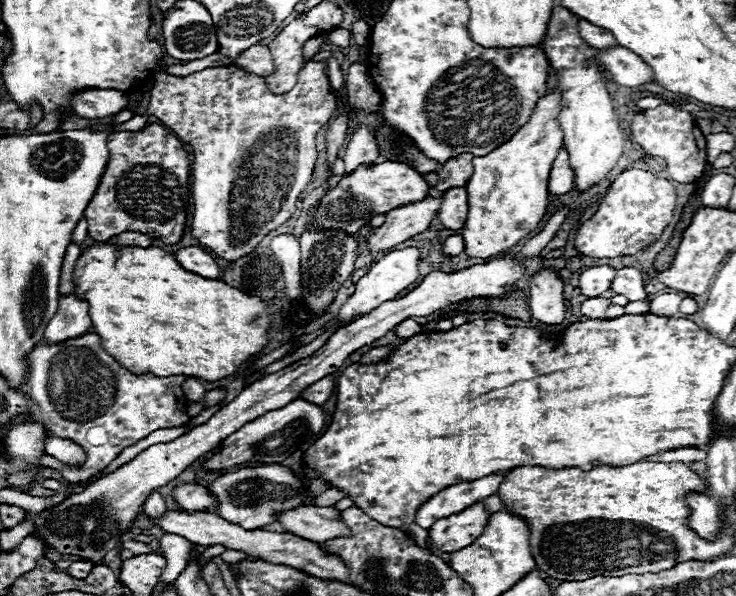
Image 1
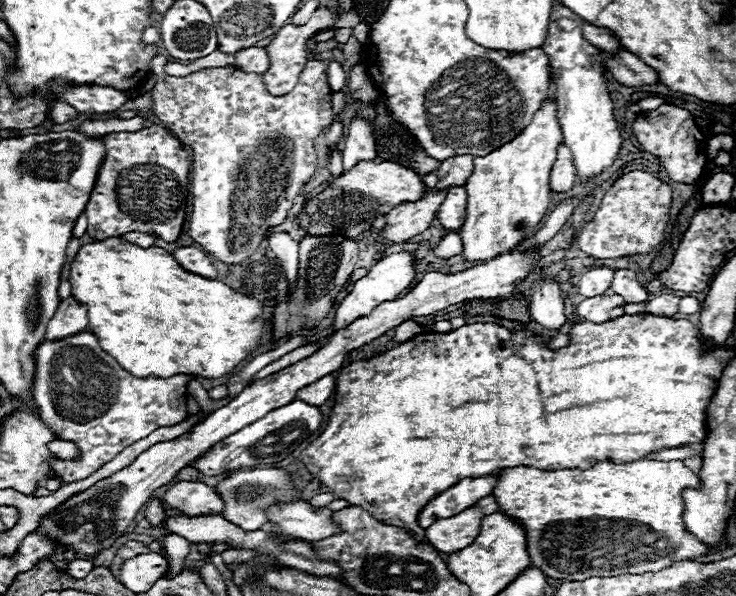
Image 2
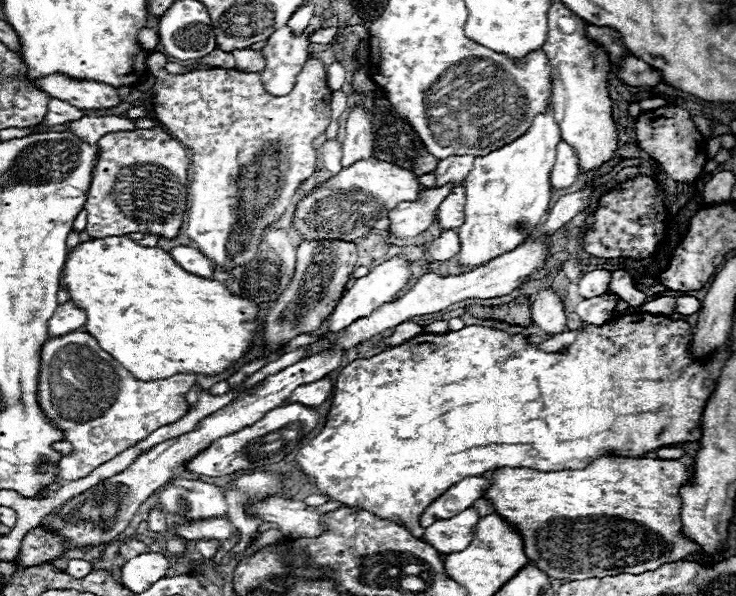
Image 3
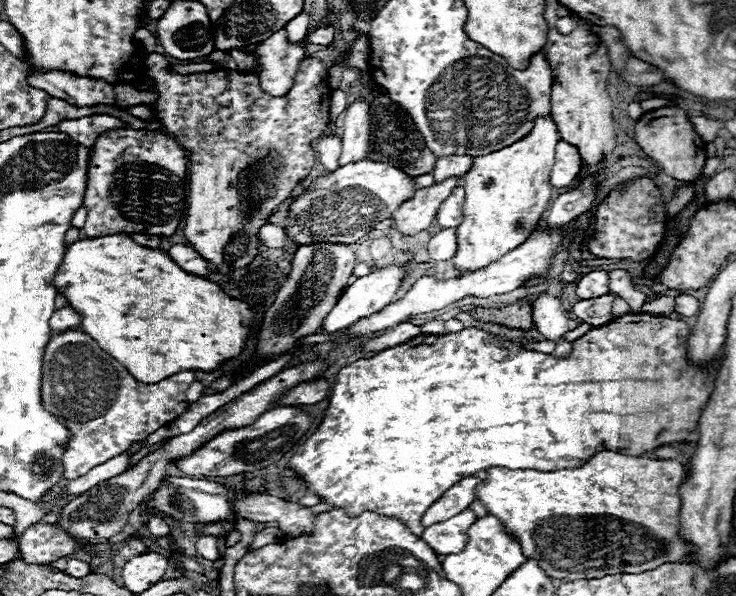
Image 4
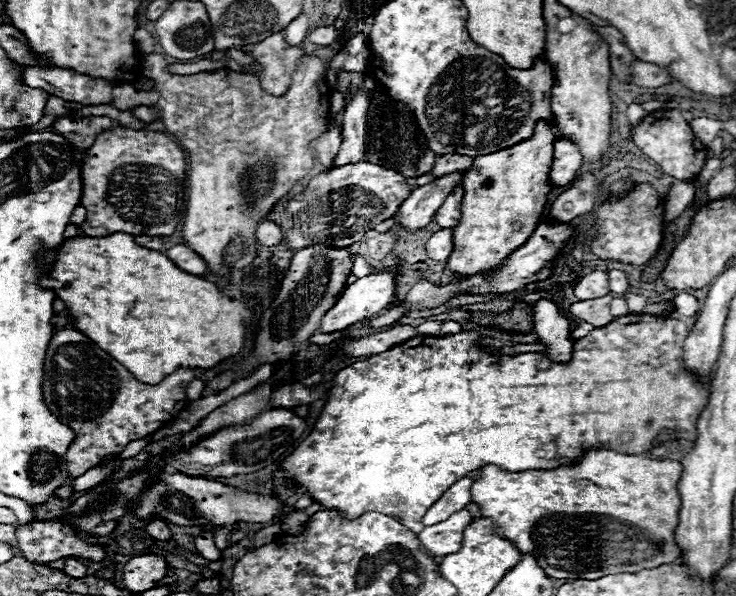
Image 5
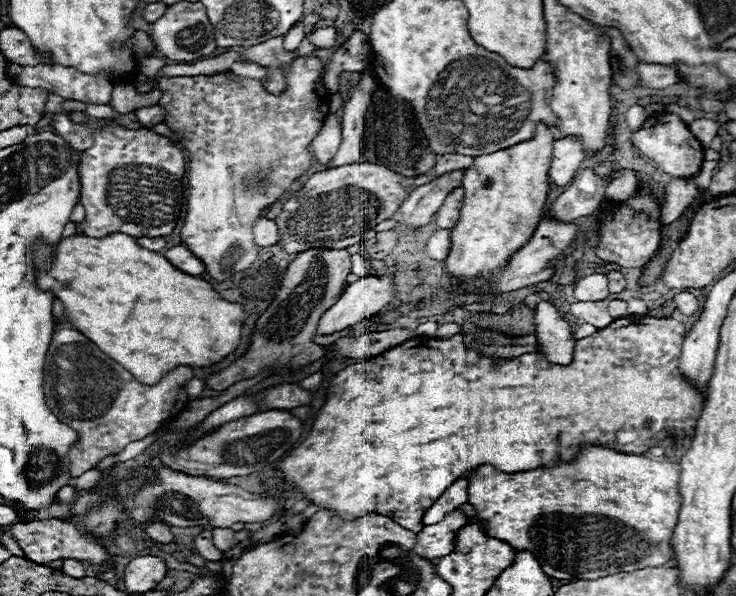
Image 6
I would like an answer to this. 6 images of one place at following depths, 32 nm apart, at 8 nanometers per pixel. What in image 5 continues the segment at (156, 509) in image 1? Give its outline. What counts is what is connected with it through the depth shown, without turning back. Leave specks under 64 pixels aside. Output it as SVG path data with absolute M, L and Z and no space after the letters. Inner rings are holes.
M160 518L150 520L148 526L146 526L146 532L148 532L152 538L156 538L156 540L170 540L170 538L172 538L168 524L166 524L164 520L160 520Z

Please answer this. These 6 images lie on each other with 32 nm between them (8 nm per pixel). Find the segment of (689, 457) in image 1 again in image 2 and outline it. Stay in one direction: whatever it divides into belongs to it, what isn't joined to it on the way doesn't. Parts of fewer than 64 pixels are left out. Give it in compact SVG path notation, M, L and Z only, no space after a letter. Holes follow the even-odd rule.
M670 448L670 450L660 450L650 456L652 460L662 460L662 462L672 462L672 460L688 460L688 458L702 458L700 450L692 448Z

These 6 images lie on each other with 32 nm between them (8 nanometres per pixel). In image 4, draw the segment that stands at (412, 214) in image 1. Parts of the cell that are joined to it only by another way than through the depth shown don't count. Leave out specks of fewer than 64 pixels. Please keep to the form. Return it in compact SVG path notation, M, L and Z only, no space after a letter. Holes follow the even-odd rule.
M450 178L442 184L416 190L416 196L412 200L402 202L392 212L392 228L396 228L402 236L414 236L426 230L434 222L438 206L450 196L450 190L454 186L458 186L458 180Z

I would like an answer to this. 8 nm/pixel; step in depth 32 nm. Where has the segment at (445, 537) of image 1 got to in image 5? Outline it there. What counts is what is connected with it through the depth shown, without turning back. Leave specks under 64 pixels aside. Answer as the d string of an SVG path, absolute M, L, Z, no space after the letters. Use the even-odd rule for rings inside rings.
M460 510L458 514L452 514L448 520L438 522L434 526L426 526L420 534L418 540L430 550L434 556L446 556L454 554L462 548L464 540L464 530L474 522L474 516L468 510Z

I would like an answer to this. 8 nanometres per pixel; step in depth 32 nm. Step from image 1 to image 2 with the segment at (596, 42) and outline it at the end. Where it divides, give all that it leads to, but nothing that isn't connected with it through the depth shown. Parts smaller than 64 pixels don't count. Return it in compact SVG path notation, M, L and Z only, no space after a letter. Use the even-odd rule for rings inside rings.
M582 22L582 36L600 50L618 50L620 48L620 42L614 38L614 34L610 34L610 30L602 30L588 22Z

